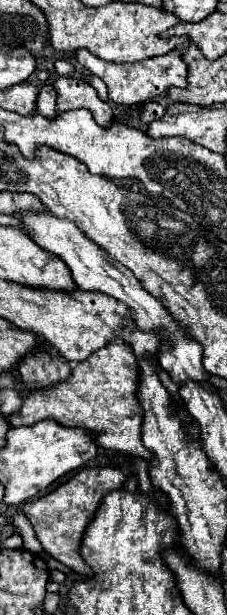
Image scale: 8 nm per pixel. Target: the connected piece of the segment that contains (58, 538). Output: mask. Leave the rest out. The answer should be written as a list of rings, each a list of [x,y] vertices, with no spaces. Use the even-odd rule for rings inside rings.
[[[104,466],[104,468],[96,468],[96,470],[84,468],[76,476],[72,476],[68,482],[64,482],[62,486],[48,492],[46,496],[26,502],[22,506],[22,512],[34,526],[36,538],[40,540],[44,552],[48,552],[52,558],[56,558],[58,562],[62,562],[76,574],[90,576],[90,566],[80,556],[82,534],[84,534],[88,522],[92,520],[94,510],[102,502],[104,494],[108,494],[110,490],[120,490],[124,486],[124,480],[126,480],[126,476],[118,466]]]

